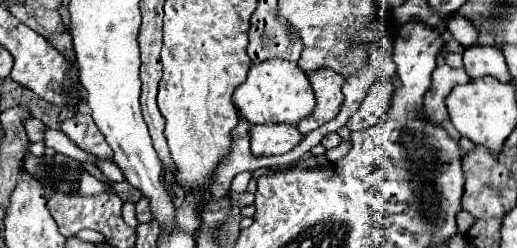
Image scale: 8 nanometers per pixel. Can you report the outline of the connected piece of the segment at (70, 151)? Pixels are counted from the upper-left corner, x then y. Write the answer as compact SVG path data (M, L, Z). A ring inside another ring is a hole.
M47 128L47 134L45 134L45 144L51 146L55 152L61 152L69 158L75 158L77 162L88 162L96 165L96 158L91 154L87 154L85 150L81 150L79 146L75 146L63 132L59 130L51 130Z

